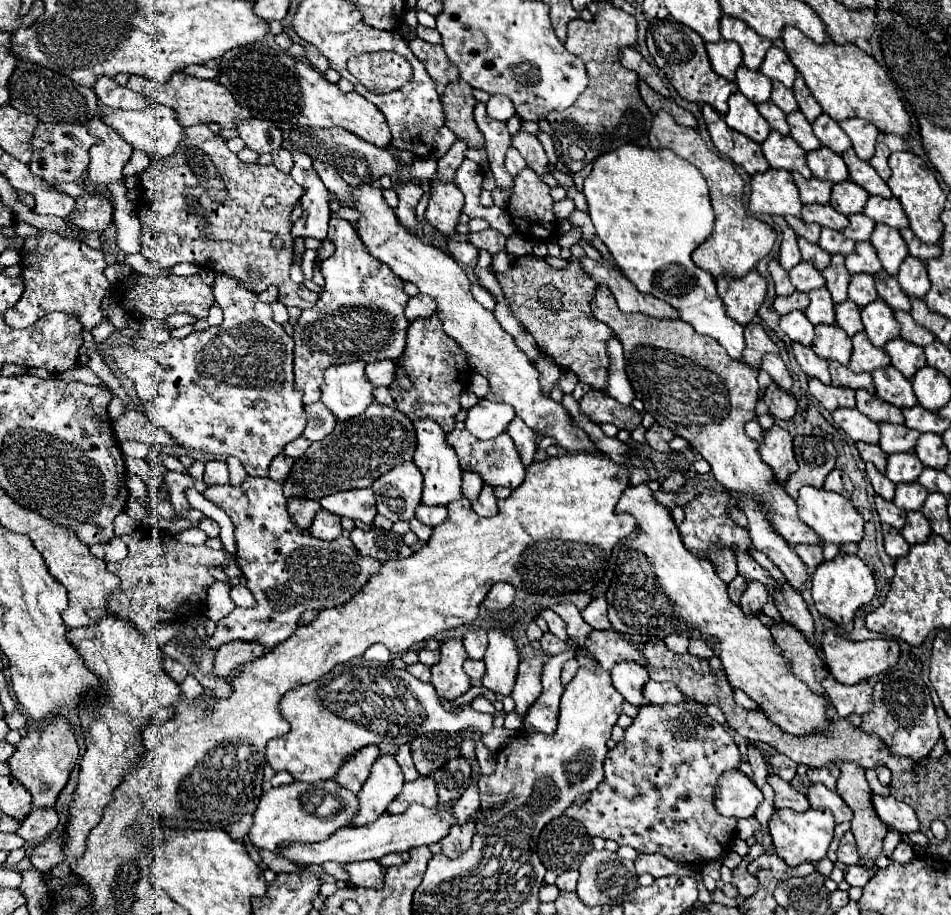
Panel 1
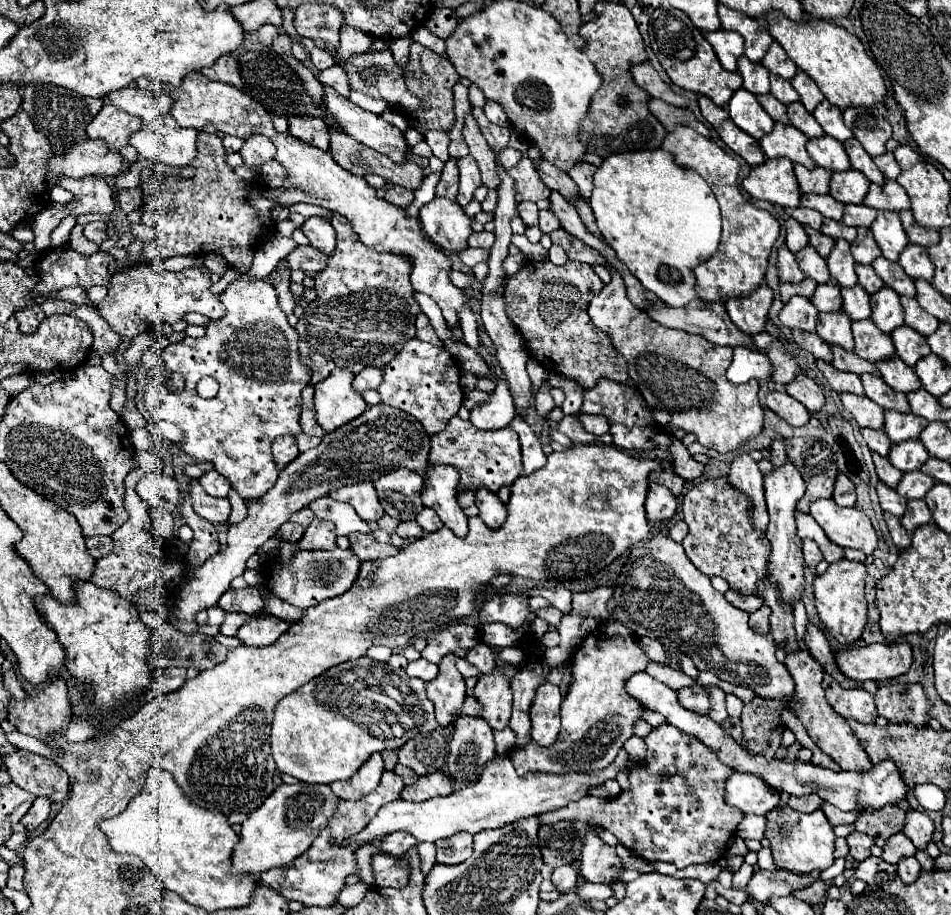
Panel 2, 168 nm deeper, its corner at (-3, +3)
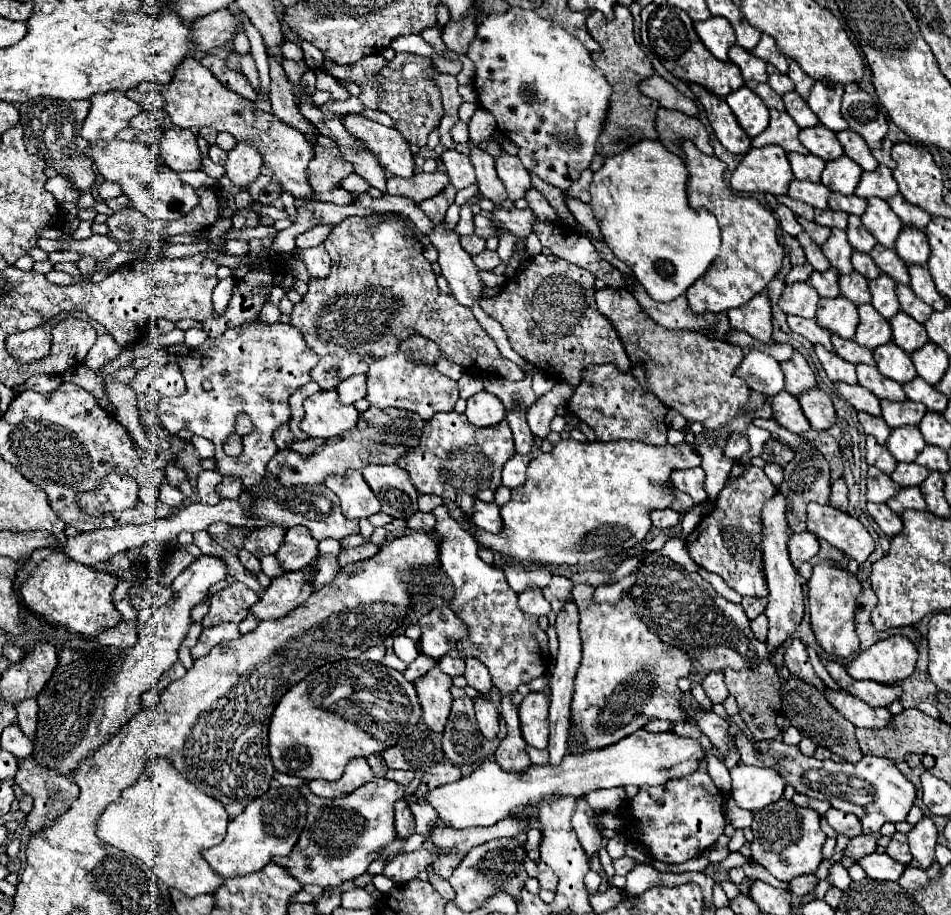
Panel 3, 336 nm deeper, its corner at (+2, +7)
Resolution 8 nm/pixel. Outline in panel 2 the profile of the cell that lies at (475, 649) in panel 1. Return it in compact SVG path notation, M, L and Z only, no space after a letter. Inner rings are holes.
M480 643L474 649L470 649L468 655L466 655L466 661L470 661L480 671L480 675L492 673L494 667L496 667L494 653L492 653L492 649L486 643Z

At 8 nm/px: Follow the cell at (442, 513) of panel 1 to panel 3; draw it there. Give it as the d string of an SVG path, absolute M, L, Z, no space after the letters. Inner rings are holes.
M417 511L409 521L407 521L407 527L409 529L413 529L413 531L433 531L433 527L435 527L435 515L433 513L421 513L421 511Z

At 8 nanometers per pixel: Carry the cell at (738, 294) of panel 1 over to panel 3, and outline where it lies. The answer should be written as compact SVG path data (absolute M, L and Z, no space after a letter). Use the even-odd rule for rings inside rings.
M759 293L745 305L729 309L727 317L733 329L745 331L763 343L771 341L773 323L771 323L771 303L769 303L767 293Z

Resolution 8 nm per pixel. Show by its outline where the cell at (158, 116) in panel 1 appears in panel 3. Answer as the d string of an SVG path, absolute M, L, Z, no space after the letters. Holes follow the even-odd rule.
M181 127L163 129L157 149L165 165L171 167L173 171L191 171L201 167L197 137L189 129L181 129Z

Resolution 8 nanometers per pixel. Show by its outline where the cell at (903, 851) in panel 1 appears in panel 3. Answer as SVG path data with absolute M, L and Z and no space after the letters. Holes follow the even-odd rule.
M907 865L905 871L903 871L903 875L899 877L899 885L903 889L907 889L909 893L921 889L921 885L925 885L925 881L929 881L929 877L925 875L925 871L919 869L919 867L911 867L911 865Z

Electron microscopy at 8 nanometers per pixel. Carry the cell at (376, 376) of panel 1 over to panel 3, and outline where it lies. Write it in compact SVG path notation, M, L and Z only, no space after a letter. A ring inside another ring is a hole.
M365 375L347 377L345 381L341 381L341 385L337 385L339 399L341 399L345 405L351 405L351 403L355 403L357 399L365 397L365 393L367 393L365 383L367 383L367 377L365 377Z

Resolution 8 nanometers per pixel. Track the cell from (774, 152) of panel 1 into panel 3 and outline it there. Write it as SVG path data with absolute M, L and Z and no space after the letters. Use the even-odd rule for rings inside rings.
M771 111L771 121L769 127L759 133L757 137L753 137L753 147L765 147L765 145L779 145L783 147L787 153L795 151L795 153L809 153L797 139L799 135L799 127L797 123L787 115L787 113L779 113L779 111Z

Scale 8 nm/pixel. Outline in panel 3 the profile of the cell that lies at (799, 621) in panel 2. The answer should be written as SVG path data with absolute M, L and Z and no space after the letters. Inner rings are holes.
M805 643L805 647L807 647L807 653L809 653L809 659L811 659L811 663L813 663L813 669L815 669L815 673L823 679L823 683L825 685L829 685L831 689L841 689L833 679L831 679L831 675L825 671L825 667L821 665L821 661L819 661L819 657L817 657L817 653L815 653L815 649L813 647L809 647L807 643Z

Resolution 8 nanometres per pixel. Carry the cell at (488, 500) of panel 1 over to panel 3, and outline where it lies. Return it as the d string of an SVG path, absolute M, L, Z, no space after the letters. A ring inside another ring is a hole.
M475 501L471 523L479 529L485 529L489 533L501 531L501 515L499 515L499 505L497 503L485 503L485 501Z

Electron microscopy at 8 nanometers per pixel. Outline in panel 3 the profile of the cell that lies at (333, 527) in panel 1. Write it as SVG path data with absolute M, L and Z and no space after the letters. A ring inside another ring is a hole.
M303 525L293 527L287 531L285 541L281 549L277 551L277 559L281 561L283 569L287 571L299 571L313 561L313 557L319 555L319 541L305 529Z

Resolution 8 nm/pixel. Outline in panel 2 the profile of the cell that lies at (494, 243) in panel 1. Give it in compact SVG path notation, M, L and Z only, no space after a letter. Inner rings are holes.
M480 231L480 233L472 233L468 237L468 245L470 247L482 247L482 249L490 249L494 243L494 233L488 231Z

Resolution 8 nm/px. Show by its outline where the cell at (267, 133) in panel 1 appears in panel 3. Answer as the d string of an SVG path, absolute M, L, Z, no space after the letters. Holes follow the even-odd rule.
M237 143L229 151L229 159L225 163L225 173L233 181L233 185L249 185L263 165L261 153L249 143Z

